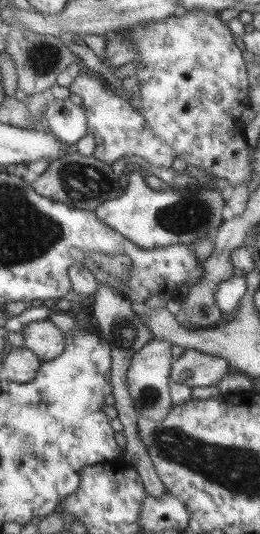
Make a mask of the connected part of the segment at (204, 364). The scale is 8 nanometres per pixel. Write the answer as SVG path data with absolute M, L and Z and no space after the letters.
M189 348L172 363L170 380L189 387L215 388L223 379L229 364L225 359Z

